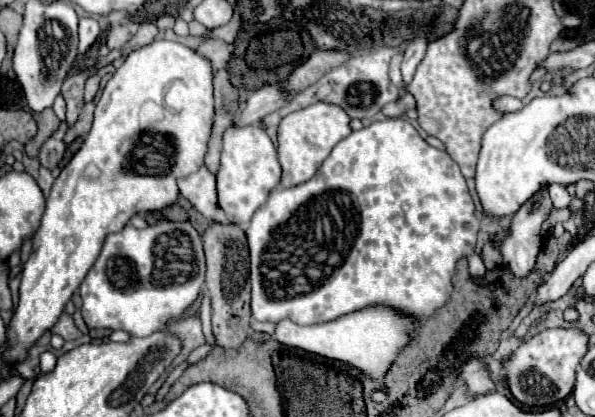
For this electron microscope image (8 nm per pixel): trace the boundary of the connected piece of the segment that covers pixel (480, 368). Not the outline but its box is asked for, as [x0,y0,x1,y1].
[461,358,493,394]

